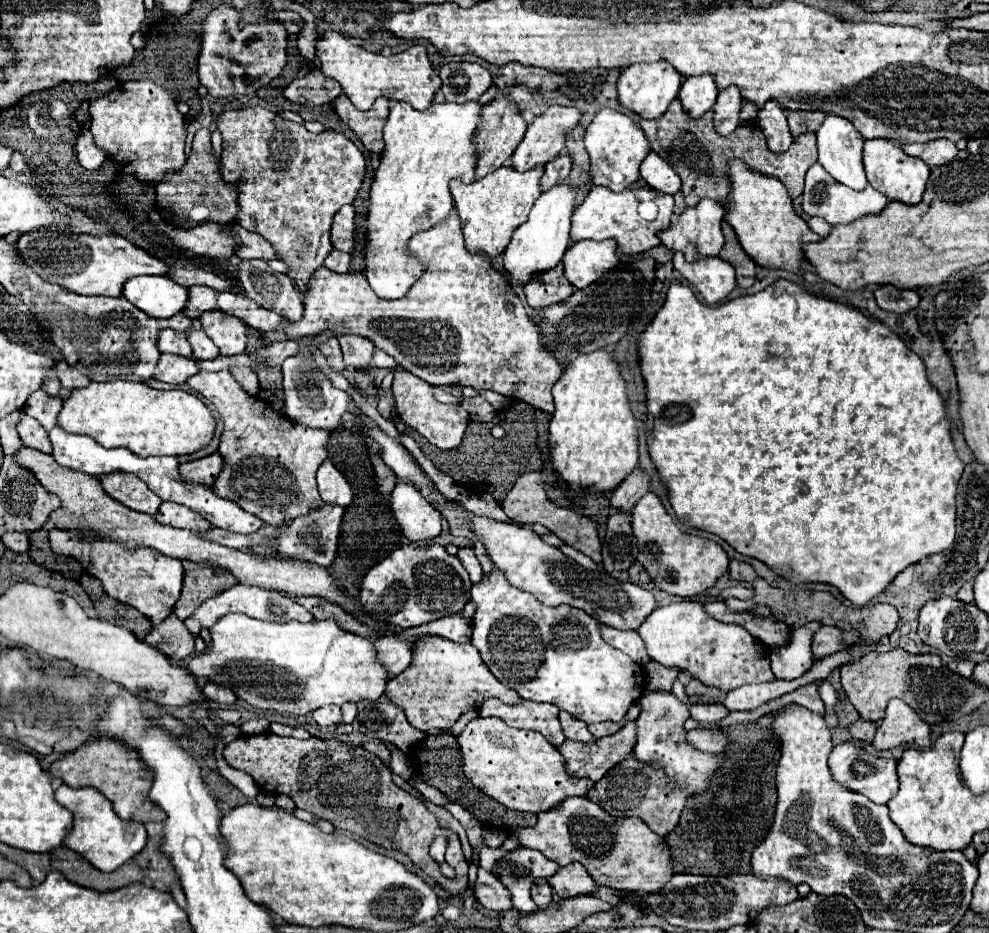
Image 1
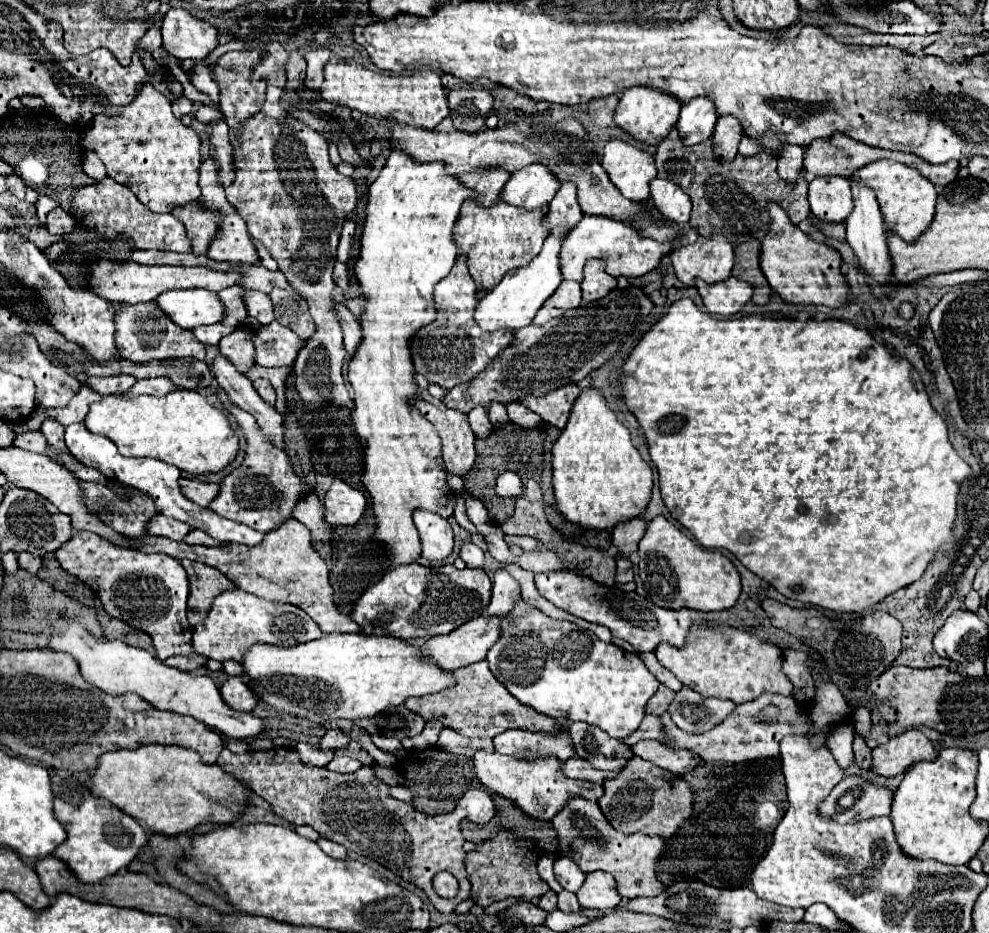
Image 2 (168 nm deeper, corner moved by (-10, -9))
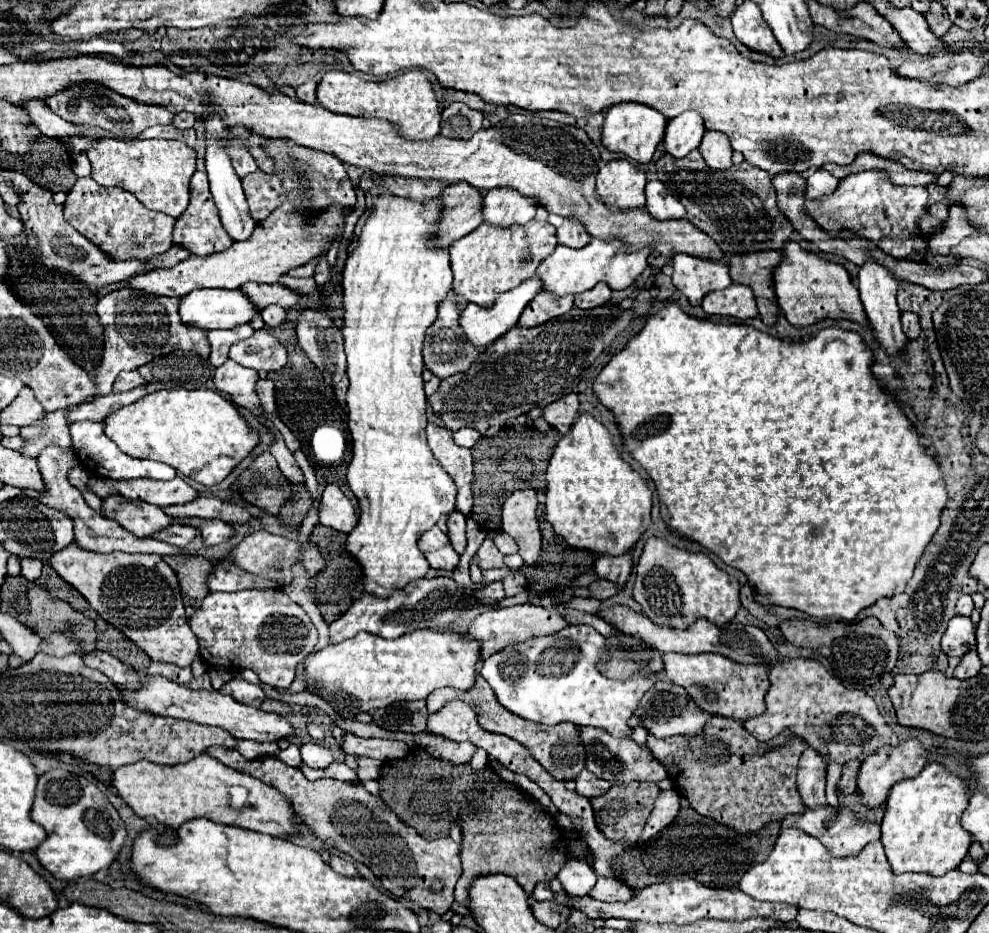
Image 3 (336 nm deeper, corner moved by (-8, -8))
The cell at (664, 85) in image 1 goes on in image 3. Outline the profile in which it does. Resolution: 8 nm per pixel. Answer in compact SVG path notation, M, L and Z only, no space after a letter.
M616 103L606 111L604 129L602 129L602 145L610 151L624 153L628 159L634 159L638 163L648 163L664 139L668 119L656 111L654 107L648 107L644 103Z

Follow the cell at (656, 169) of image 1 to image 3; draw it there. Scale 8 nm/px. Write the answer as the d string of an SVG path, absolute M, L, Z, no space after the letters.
M658 179L646 183L646 207L654 219L682 219L686 215L684 205L666 189L666 185Z

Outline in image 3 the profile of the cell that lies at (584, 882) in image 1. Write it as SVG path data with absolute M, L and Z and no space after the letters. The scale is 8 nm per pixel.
M598 877L596 885L590 889L588 897L598 899L598 901L628 901L632 897L630 887L620 881L620 879L606 879L606 877Z

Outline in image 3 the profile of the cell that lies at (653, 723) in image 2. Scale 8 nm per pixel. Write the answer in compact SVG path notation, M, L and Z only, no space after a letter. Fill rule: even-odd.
M714 715L702 735L672 735L658 739L648 735L648 745L654 757L666 767L674 789L686 795L690 805L706 817L712 817L740 833L758 831L768 821L780 821L792 811L800 811L800 793L796 787L798 757L806 741L796 737L788 747L764 751L758 739L744 729L744 725L730 717ZM762 757L762 759L756 759Z

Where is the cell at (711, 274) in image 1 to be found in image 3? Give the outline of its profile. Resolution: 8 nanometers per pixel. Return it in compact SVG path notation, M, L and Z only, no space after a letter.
M734 283L722 291L712 291L704 295L702 309L708 315L726 315L736 319L748 319L758 315L752 291L744 285L734 285Z

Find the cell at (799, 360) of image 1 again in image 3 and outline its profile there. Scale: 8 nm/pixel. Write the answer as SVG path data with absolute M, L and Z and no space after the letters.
M670 303L666 305L664 309L660 309L654 317L650 317L644 325L644 329L634 337L630 339L630 343L620 351L616 353L610 363L600 371L600 375L596 377L594 381L594 391L598 395L598 399L618 417L618 425L620 425L620 431L622 431L622 437L624 437L624 447L626 451L630 451L630 455L648 471L650 479L656 483L656 489L658 489L658 495L660 495L660 513L662 513L662 519L666 521L666 525L670 529L676 529L678 533L690 537L692 541L700 543L702 547L706 547L708 551L716 553L724 563L740 569L746 577L748 577L748 583L750 587L754 589L754 599L762 605L782 605L782 607L792 607L792 609L800 609L812 617L836 617L836 619L844 619L844 621L852 621L856 619L856 615L874 605L880 597L892 597L892 595L898 595L906 589L908 581L912 579L912 573L914 573L914 567L918 563L918 559L922 557L924 549L928 547L932 535L936 533L936 529L940 527L940 515L942 515L942 509L946 507L946 501L948 501L948 491L946 491L946 485L944 485L944 475L942 475L942 469L940 469L940 463L936 457L928 455L926 453L926 447L920 445L920 435L916 431L916 427L910 423L908 415L904 413L904 409L898 405L896 399L892 399L880 385L878 385L878 379L876 375L872 373L872 351L868 349L868 345L864 343L864 339L856 333L856 331L850 331L850 329L842 329L842 327L828 327L828 329L822 329L816 337L808 339L808 341L782 341L778 337L772 337L772 335L766 335L766 333L760 333L756 331L754 327L750 325L722 325L722 323L714 323L710 319L696 319L696 317L690 317L686 311L682 311L682 307L678 303Z

